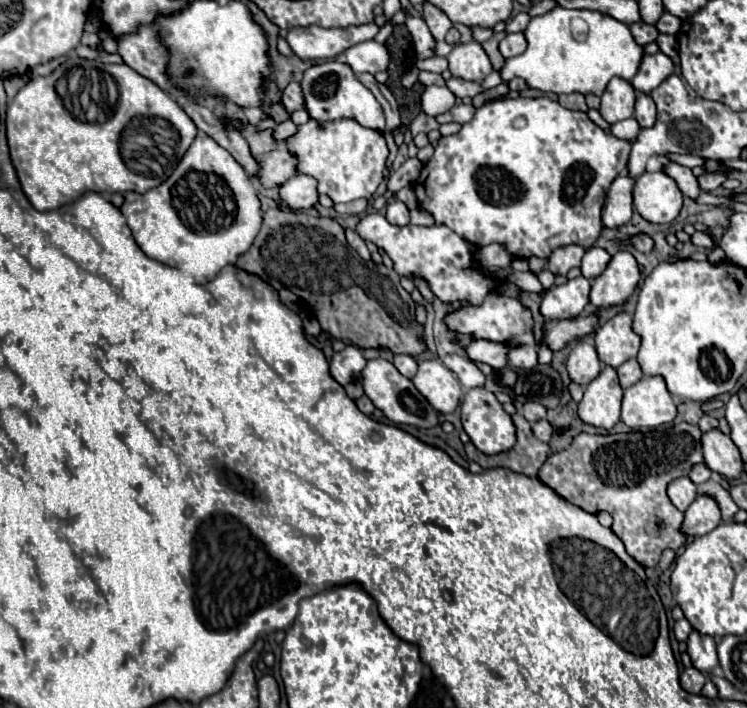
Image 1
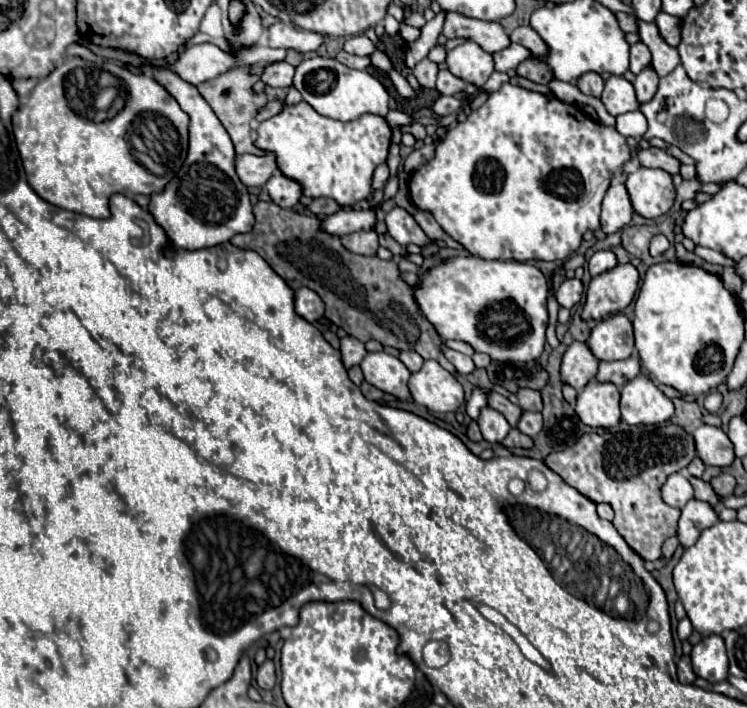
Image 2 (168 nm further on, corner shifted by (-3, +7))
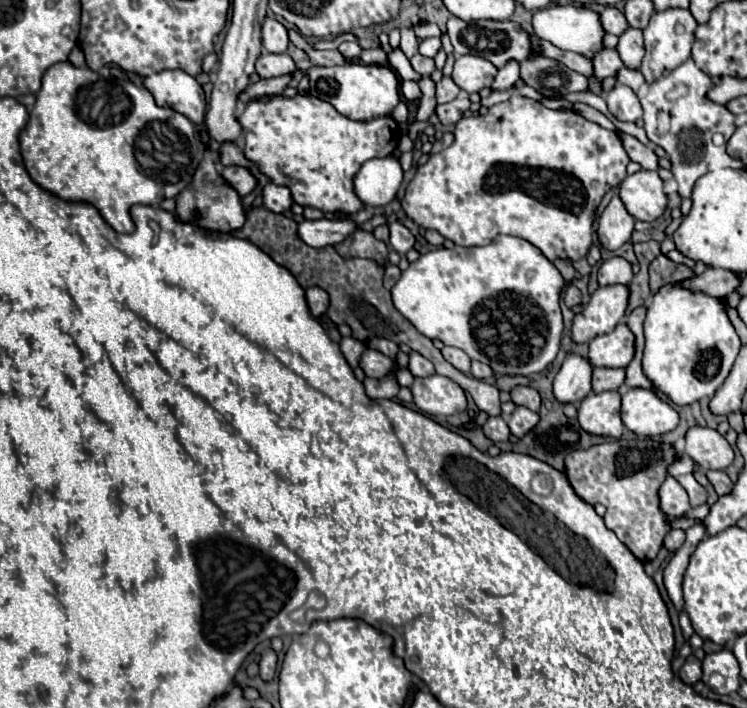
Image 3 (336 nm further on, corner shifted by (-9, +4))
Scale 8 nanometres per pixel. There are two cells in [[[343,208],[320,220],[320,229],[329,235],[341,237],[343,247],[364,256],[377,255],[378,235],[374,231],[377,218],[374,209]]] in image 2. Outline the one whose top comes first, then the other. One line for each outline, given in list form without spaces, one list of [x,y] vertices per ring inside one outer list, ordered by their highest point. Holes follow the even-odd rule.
[[[367,206],[364,208],[364,211],[356,211],[360,209],[358,207],[343,208],[337,213],[321,218],[321,231],[342,238],[356,231],[374,229],[377,222],[374,209]]]
[[[374,229],[356,231],[356,233],[344,235],[341,238],[341,242],[343,247],[352,253],[364,256],[377,255],[376,251],[379,249],[379,242],[376,233]]]

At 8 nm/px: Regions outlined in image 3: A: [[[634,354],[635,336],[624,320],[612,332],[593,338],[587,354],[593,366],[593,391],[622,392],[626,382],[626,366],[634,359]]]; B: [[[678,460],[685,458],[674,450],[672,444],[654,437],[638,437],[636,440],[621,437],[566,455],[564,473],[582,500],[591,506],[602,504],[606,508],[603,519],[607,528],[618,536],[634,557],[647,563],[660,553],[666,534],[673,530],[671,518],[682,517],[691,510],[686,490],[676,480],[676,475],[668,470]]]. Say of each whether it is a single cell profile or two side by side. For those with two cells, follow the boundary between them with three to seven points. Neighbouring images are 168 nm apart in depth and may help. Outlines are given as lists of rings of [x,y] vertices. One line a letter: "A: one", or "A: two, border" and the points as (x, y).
A: two, border (593, 367), (623, 367), (625, 369)
B: two, border (670, 472), (658, 488), (659, 507), (670, 519)

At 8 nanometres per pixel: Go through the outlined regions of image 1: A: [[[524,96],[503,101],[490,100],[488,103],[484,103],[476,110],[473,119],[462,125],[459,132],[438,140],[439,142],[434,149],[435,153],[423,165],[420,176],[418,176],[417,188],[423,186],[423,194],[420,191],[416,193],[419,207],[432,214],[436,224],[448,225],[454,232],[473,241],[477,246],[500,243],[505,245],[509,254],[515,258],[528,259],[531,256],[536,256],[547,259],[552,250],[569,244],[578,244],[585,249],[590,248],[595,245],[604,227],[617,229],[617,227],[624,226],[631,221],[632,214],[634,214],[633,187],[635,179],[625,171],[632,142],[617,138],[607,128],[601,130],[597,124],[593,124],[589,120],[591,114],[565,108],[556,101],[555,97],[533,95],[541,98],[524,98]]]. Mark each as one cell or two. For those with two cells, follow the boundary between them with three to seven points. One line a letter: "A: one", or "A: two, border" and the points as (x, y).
A: two, border (625, 171), (621, 172), (608, 186), (601, 209), (601, 220), (604, 226)

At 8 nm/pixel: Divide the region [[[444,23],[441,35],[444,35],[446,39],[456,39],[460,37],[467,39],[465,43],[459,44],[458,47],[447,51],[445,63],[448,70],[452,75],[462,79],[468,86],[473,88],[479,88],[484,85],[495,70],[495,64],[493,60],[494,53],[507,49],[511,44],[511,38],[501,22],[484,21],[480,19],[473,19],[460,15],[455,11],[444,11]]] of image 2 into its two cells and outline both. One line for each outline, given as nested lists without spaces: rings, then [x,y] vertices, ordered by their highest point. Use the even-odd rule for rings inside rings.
[[[444,11],[444,23],[441,35],[446,39],[460,37],[480,45],[485,53],[494,53],[507,49],[511,38],[501,22],[484,21],[460,15],[455,11]]]
[[[471,41],[447,51],[445,63],[452,75],[462,79],[470,87],[473,85],[474,89],[482,87],[495,70],[493,56]]]

